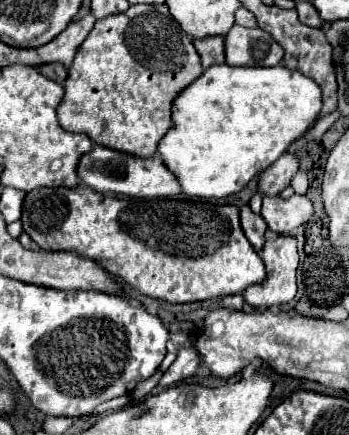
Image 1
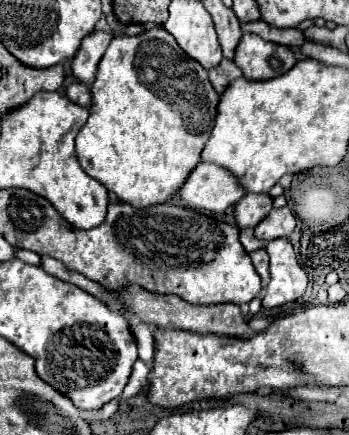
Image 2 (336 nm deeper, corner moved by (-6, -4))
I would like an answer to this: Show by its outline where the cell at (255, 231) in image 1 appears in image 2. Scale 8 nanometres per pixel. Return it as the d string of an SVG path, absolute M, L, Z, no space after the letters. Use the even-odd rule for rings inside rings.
M256 250L256 252L250 254L250 258L252 258L252 264L254 264L256 272L262 278L262 286L266 286L268 280L270 280L270 274L268 274L268 254L264 250Z

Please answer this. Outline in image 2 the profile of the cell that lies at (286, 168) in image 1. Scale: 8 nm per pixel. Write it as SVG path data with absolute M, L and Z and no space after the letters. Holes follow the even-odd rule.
M246 194L236 206L234 206L234 218L236 226L242 228L254 228L268 212L272 210L272 198L268 194Z

